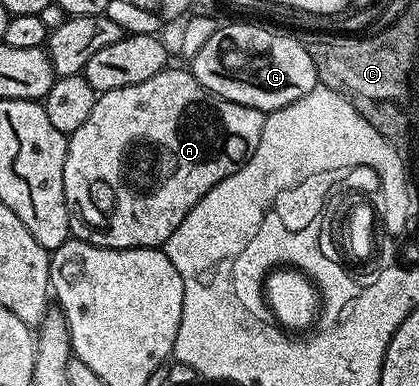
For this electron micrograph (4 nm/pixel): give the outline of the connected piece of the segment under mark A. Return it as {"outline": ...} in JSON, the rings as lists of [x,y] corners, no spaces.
{"outline":[[[166,69],[155,73],[155,77],[147,77],[147,81],[139,81],[139,85],[127,85],[123,89],[111,89],[110,91],[100,92],[95,101],[95,106],[92,107],[90,115],[87,116],[87,121],[83,121],[83,125],[79,125],[79,129],[75,129],[72,135],[68,136],[67,157],[63,161],[63,193],[65,194],[65,204],[69,210],[69,229],[72,238],[81,239],[83,242],[90,243],[96,247],[114,247],[115,249],[127,249],[128,247],[160,248],[167,241],[167,237],[171,237],[171,233],[175,233],[175,229],[179,229],[183,217],[187,217],[187,213],[191,213],[191,209],[195,209],[195,205],[199,205],[199,201],[203,197],[207,197],[207,193],[211,193],[211,189],[215,189],[215,185],[219,185],[219,181],[231,177],[231,173],[238,171],[251,157],[251,153],[255,153],[255,149],[259,149],[259,137],[263,137],[263,125],[265,124],[266,112],[260,111],[259,109],[251,109],[247,105],[232,103],[223,97],[219,97],[215,93],[211,93],[207,89],[203,89],[203,85],[199,85],[199,81],[193,76],[192,70],[173,70],[174,69]]]}

